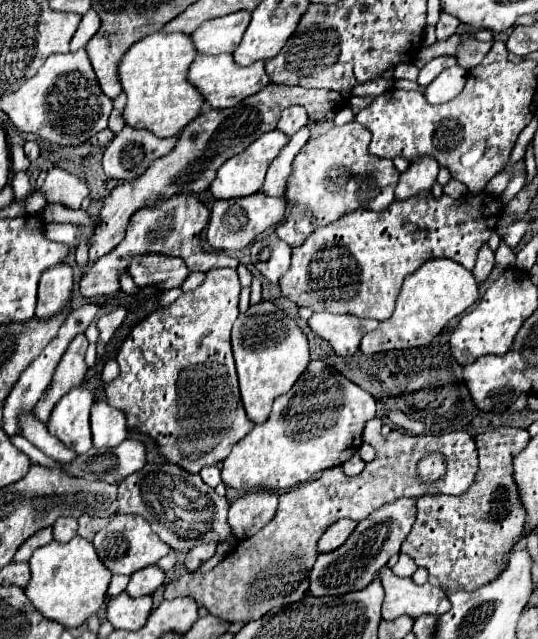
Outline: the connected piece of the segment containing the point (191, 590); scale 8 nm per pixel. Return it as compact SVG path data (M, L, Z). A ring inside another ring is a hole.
M371 419L363 431L363 442L371 443L377 449L377 457L367 463L363 473L347 477L343 467L331 467L325 469L319 479L281 493L275 517L261 531L239 541L237 551L233 549L227 553L211 571L185 573L171 581L165 587L165 597L193 597L199 607L205 607L211 615L219 615L231 623L255 621L269 609L295 603L307 595L307 577L319 555L317 539L337 519L349 517L361 521L375 509L403 497L419 497L423 493L459 496L471 487L477 473L477 447L472 436L461 435L461 432L413 436L391 431L383 441L383 435L377 429L379 419ZM431 451L447 457L447 473L437 483L421 485L415 479L415 463Z

